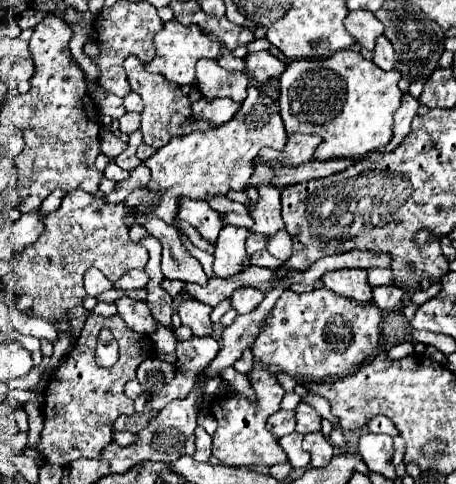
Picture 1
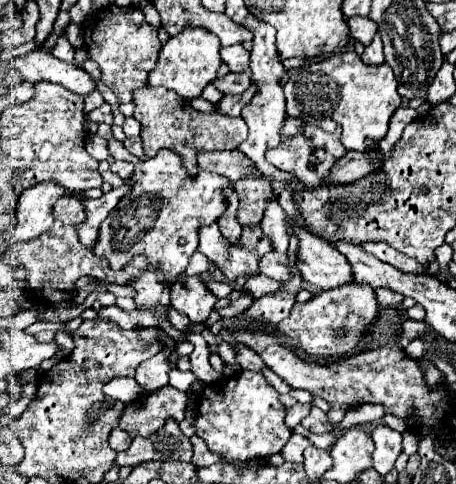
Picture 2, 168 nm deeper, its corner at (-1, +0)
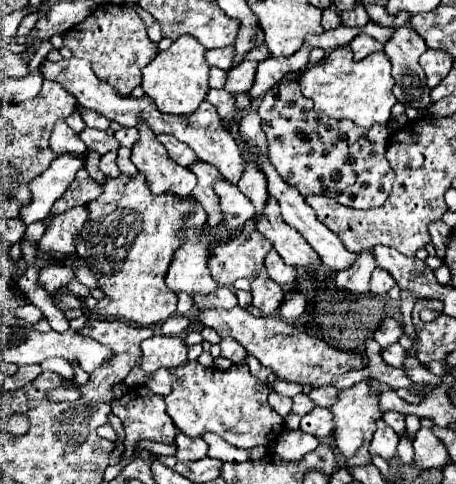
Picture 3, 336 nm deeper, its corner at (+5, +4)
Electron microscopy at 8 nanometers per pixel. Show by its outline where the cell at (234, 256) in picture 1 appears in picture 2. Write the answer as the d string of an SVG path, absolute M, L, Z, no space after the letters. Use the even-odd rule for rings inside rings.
M226 190L226 200L228 200L228 208L226 208L226 212L218 218L218 226L220 226L222 236L224 236L232 246L236 246L236 242L240 240L240 234L242 234L242 224L236 220L236 210L238 210L236 192L234 192L234 190Z

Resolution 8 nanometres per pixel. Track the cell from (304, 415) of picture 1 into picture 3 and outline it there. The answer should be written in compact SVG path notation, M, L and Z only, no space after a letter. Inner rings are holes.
M314 408L302 418L300 430L316 438L328 438L334 434L334 416L328 408Z

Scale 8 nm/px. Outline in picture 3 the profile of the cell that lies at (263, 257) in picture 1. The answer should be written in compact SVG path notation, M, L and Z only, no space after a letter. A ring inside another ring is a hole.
M272 250L268 252L266 256L266 270L268 270L268 276L278 282L280 286L282 284L292 284L296 280L296 268L292 266L286 266L286 262L282 262L282 258L278 258L278 254Z

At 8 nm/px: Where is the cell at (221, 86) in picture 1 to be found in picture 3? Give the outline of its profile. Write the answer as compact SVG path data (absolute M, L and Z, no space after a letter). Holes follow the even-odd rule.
M244 60L236 68L232 68L228 72L228 80L226 80L224 90L232 92L232 94L240 94L240 92L250 90L250 86L254 82L254 70L256 68L258 68L258 62L252 62L252 60Z

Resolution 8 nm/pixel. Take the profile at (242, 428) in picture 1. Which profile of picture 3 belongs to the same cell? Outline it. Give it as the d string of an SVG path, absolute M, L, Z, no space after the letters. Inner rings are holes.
M186 362L186 366L176 366L170 368L172 372L172 392L164 396L166 402L166 412L174 420L174 426L186 434L186 436L202 436L204 432L216 432L222 436L226 442L238 448L256 448L256 446L270 446L278 434L284 428L282 416L278 416L270 404L268 404L268 394L270 386L258 382L246 364L234 364L230 370L218 370L218 368L204 368L198 362Z

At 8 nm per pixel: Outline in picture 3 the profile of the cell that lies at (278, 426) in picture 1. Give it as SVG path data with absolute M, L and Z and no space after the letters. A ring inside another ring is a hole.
M298 394L298 396L294 396L292 398L294 400L294 406L292 406L292 412L296 412L296 414L300 414L300 416L306 416L316 404L306 396L306 394Z

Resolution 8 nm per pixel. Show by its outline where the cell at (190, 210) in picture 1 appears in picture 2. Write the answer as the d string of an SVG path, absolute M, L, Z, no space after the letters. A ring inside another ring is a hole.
M216 226L200 228L200 248L208 260L216 262L228 280L236 280L236 276L258 274L258 260L272 250L270 240L262 232L261 226L243 226L240 240L236 246L226 242Z

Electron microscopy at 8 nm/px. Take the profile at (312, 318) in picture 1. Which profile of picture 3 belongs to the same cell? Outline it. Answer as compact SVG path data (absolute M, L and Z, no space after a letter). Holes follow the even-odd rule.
M364 250L358 254L358 262L354 262L354 266L338 272L336 284L348 292L364 294L364 292L368 292L370 274L374 268L376 268L376 260L374 260L372 250Z

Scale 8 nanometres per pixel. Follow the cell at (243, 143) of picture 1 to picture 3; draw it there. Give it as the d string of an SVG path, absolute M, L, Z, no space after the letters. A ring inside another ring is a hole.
M126 174L118 178L106 178L102 184L102 194L86 204L90 218L86 220L86 226L82 226L82 234L78 236L76 254L84 258L98 274L98 288L104 292L104 298L98 300L94 314L98 314L104 320L126 320L140 326L154 326L166 322L170 316L176 314L176 294L170 294L166 290L166 270L172 262L174 250L180 246L180 240L176 236L178 230L186 228L200 228L206 224L206 212L202 206L190 196L190 198L176 198L172 194L152 194L148 190L144 174L138 174L136 178L128 178Z

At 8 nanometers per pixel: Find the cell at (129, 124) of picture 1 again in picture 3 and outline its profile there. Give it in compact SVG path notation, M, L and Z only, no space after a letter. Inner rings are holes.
M122 128L114 134L114 138L120 142L120 146L132 148L134 142L138 142L138 130L135 128Z

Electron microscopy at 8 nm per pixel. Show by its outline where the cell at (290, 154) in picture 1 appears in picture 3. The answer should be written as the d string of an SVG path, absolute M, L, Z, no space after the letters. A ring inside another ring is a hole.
M296 80L280 82L260 100L258 114L268 138L268 154L284 182L298 188L302 196L320 194L334 198L342 206L356 210L378 208L388 198L394 182L394 170L386 160L390 132L386 126L362 130L354 122L338 122L314 110L310 98L304 98Z

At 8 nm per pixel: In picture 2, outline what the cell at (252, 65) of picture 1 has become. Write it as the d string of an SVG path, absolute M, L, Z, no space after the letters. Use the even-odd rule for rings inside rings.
M242 44L222 48L220 56L222 56L222 62L228 64L230 72L244 72L250 62L250 52Z

